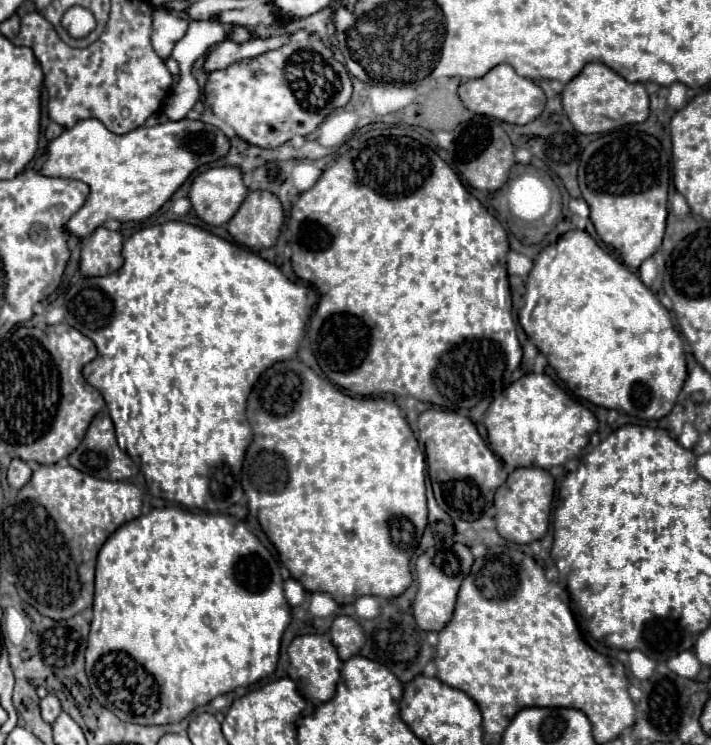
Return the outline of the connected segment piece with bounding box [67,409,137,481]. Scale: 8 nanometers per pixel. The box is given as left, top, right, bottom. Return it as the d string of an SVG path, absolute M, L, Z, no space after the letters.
M103 409L101 413L97 413L97 417L91 421L91 425L89 425L89 429L85 433L85 439L67 457L67 461L69 461L71 467L75 467L75 469L79 469L79 471L83 471L87 475L93 475L97 479L107 479L107 481L123 481L123 479L129 479L129 477L133 477L137 473L137 467L131 461L131 457L117 447L113 421L111 421L107 409Z

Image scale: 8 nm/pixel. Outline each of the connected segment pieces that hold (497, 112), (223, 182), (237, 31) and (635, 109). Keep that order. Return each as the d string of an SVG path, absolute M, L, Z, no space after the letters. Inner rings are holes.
M497 65L479 79L469 79L459 85L459 97L463 105L479 115L487 115L499 121L527 125L537 119L545 107L545 93L531 79L525 79L515 73L511 65Z
M213 167L199 173L189 189L189 201L195 215L207 225L227 223L247 195L241 173L229 167Z
M231 25L231 29L229 29L229 39L231 39L231 41L235 41L235 43L245 43L245 41L257 39L257 35L251 35L245 27Z
M587 63L561 93L563 109L579 133L607 133L621 125L643 123L650 112L650 97L643 83L629 83L603 63Z

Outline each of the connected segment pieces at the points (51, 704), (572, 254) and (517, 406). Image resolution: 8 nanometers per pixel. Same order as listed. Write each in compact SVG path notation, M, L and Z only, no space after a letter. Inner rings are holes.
M47 695L45 699L39 701L39 709L41 709L41 717L47 721L47 723L53 723L57 719L57 715L61 713L61 703L55 695Z
M569 231L569 233L561 235L557 239L557 243L547 245L539 253L539 257L535 259L533 269L531 269L528 276L524 305L519 312L519 323L531 343L539 349L541 354L547 357L547 363L555 369L557 377L573 391L573 395L577 395L581 399L587 399L593 405L599 405L599 407L605 407L605 409L617 409L617 411L623 411L627 415L633 415L633 417L639 417L639 419L647 419L647 421L649 419L661 419L673 409L673 405L677 401L677 395L683 389L683 383L687 379L687 367L685 367L685 355L683 355L683 339L681 339L679 333L675 333L673 321L669 317L669 311L659 303L657 295L649 287L645 287L641 283L641 279L633 271L629 271L623 263L619 263L615 257L611 257L607 251L603 251L595 243L595 239L589 233L585 233L585 231Z
M529 373L507 387L485 413L491 449L511 467L551 469L575 459L597 429L595 415L571 399L549 375Z

